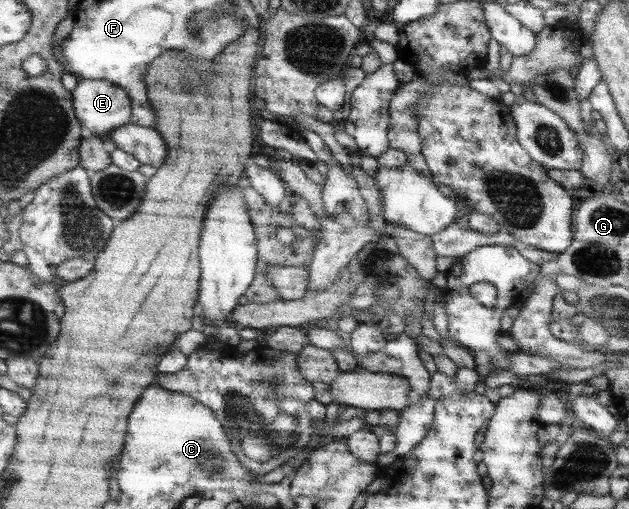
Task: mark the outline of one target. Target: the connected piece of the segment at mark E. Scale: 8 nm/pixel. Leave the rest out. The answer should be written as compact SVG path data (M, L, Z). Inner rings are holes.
M81 79L73 91L73 104L81 125L84 125L92 136L110 134L118 127L129 125L133 119L133 104L128 91L104 79Z

